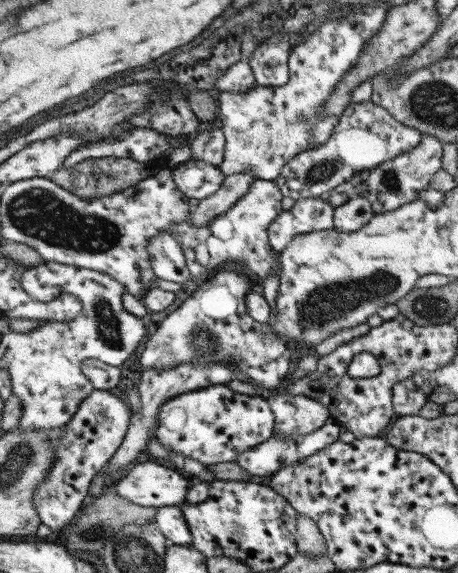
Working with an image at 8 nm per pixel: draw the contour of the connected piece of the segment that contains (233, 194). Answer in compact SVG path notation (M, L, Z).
M253 171L227 176L225 185L220 187L215 195L199 201L196 210L189 216L191 223L195 227L207 227L216 217L227 214L241 198L249 193L255 180L257 177L253 175Z

